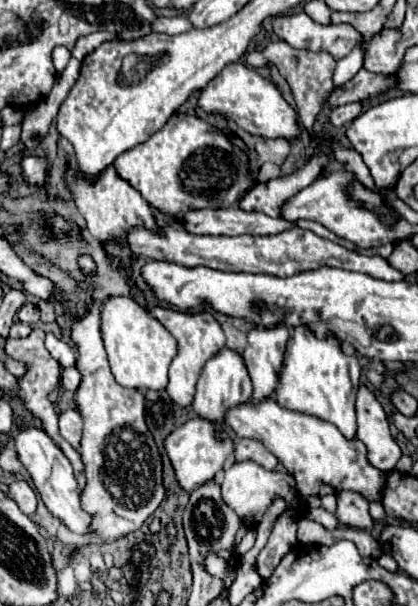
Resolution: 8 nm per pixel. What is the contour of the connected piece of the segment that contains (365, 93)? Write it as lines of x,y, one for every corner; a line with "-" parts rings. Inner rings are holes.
361,69
349,83
345,83
345,87
333,89
325,101
327,107
339,107
345,103
357,103
357,101
365,101
369,97
375,97
383,91
389,91
393,87
393,79
387,75
379,75
379,73
371,73

